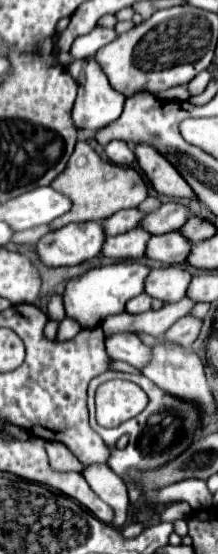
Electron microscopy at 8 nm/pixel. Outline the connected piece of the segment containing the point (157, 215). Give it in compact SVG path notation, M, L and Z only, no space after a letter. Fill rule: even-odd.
M167 202L161 208L149 212L141 226L145 230L149 230L151 234L165 234L165 232L173 232L179 230L185 222L189 220L189 208L177 202Z

